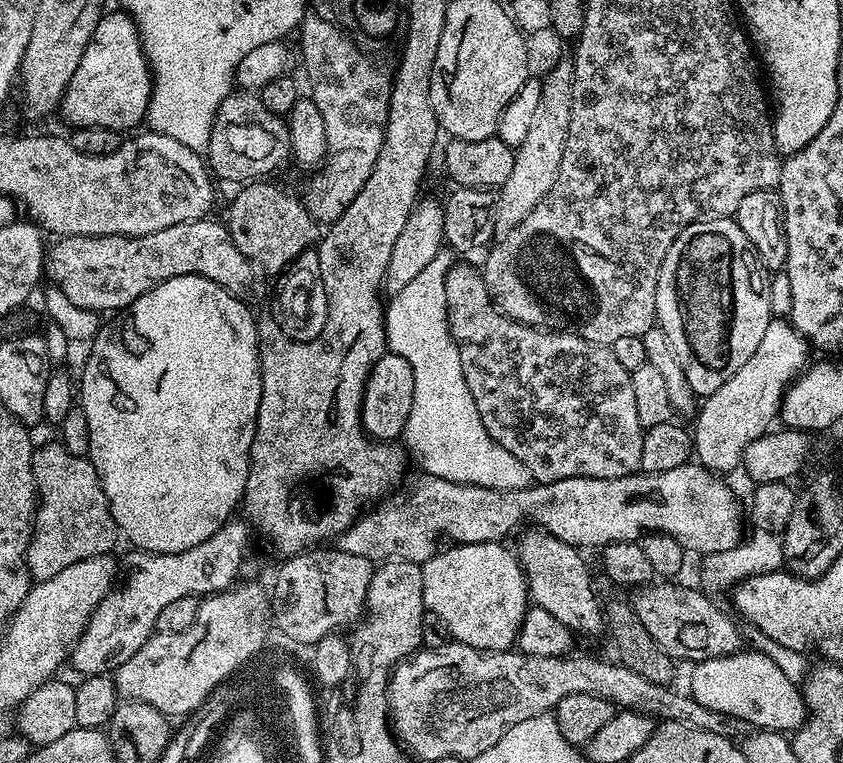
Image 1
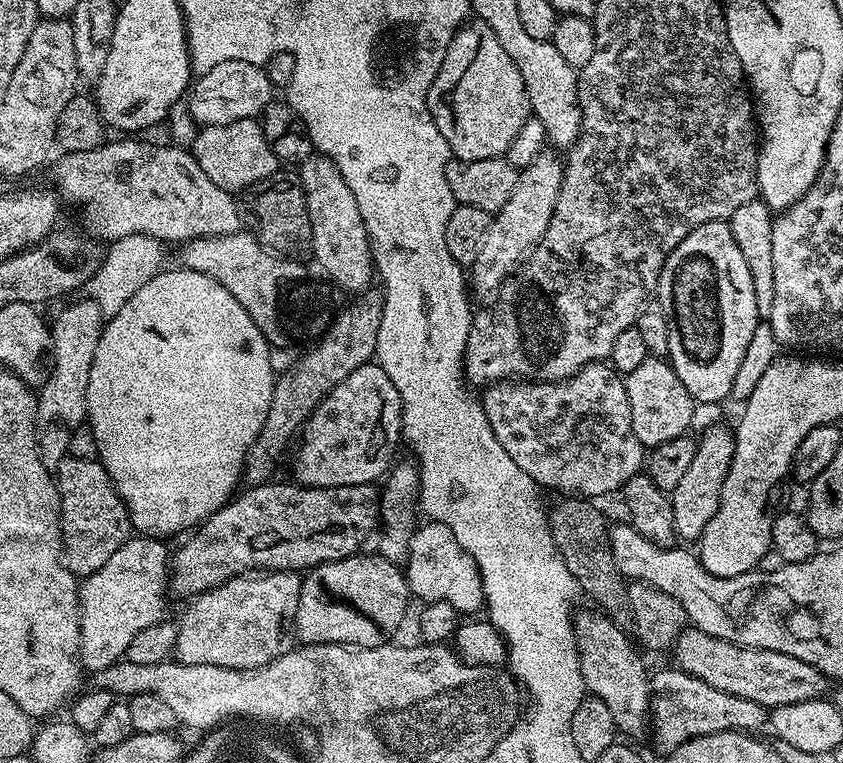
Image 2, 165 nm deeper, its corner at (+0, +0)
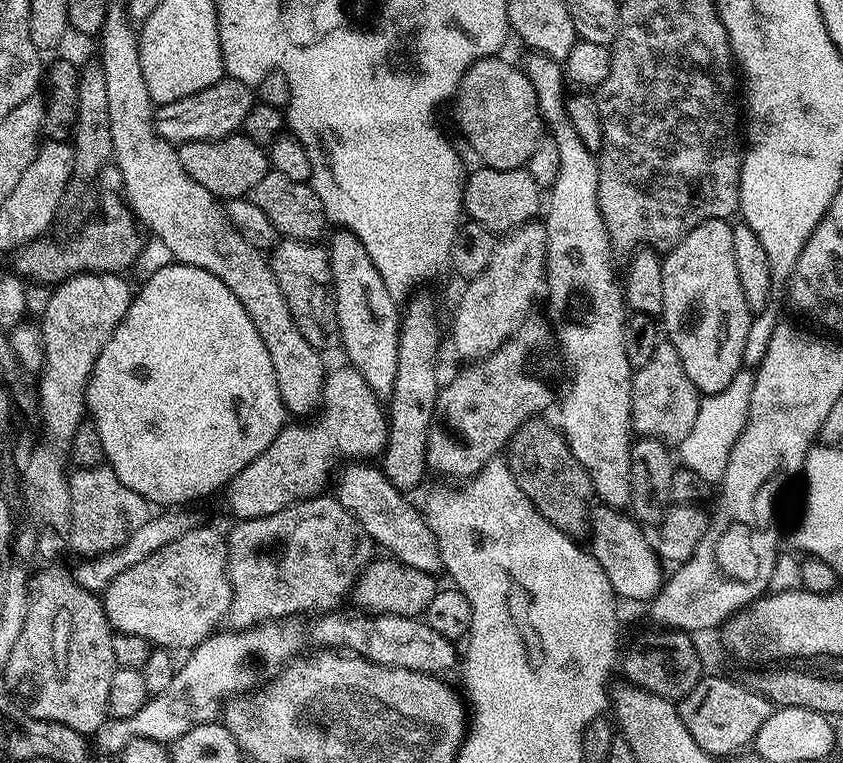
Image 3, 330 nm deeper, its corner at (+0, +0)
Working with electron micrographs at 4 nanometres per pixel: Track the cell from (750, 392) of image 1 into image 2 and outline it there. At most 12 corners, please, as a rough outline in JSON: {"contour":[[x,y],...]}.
{"contour":[[724,426],[696,440],[670,493],[674,530],[699,541],[722,498],[734,436]]}

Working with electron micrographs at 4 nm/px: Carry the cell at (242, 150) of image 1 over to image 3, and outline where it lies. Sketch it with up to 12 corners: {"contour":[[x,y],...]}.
{"contour":[[245,134],[186,142],[186,174],[224,202],[247,197],[270,170]]}

